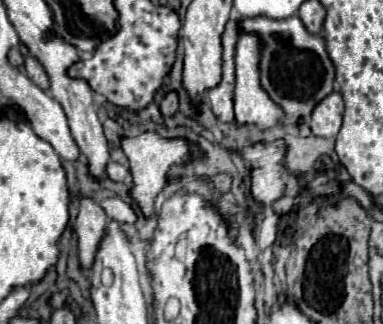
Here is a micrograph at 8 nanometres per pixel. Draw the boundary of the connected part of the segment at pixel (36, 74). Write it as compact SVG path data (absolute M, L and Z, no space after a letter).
M27 55L27 57L25 57L25 71L27 71L27 77L29 77L37 87L41 87L41 89L45 89L45 91L49 89L49 77L47 77L43 65L41 65L33 55Z

